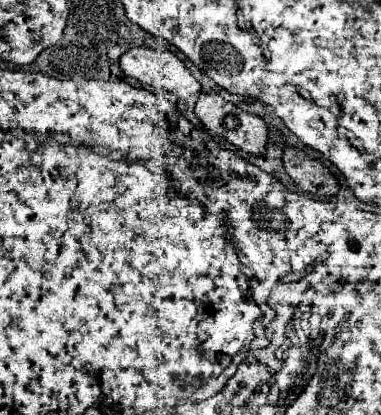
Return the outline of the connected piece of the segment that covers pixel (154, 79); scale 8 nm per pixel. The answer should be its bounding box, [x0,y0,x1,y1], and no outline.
[119,47,201,97]

